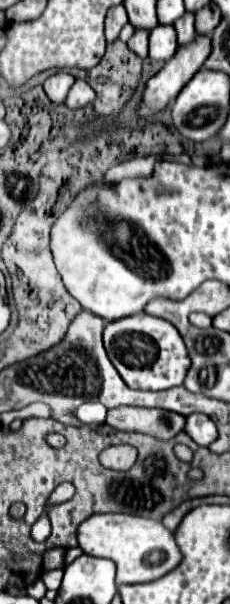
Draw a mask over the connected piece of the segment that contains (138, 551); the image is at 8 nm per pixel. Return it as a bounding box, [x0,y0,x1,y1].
[78,514,182,586]

